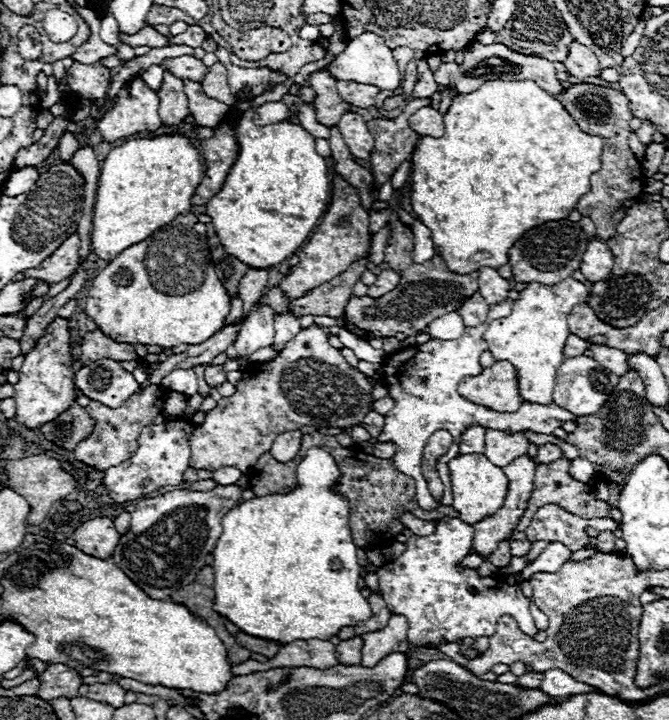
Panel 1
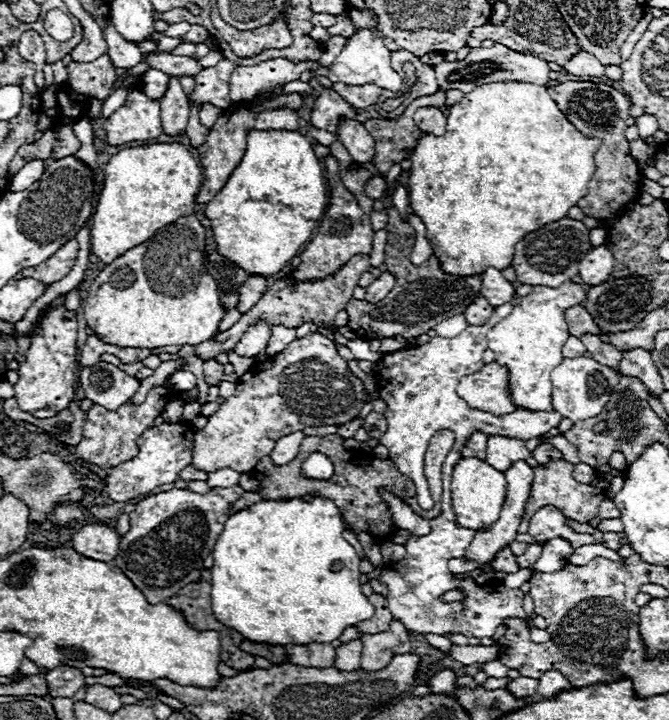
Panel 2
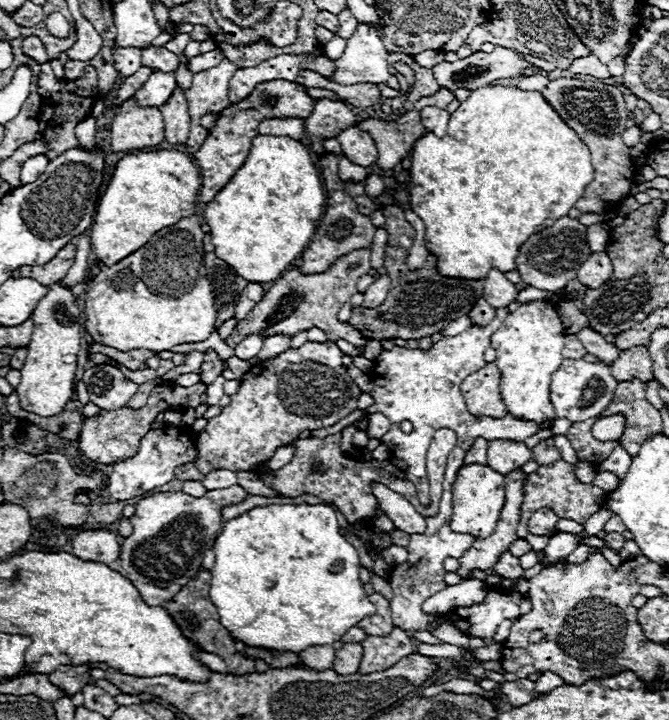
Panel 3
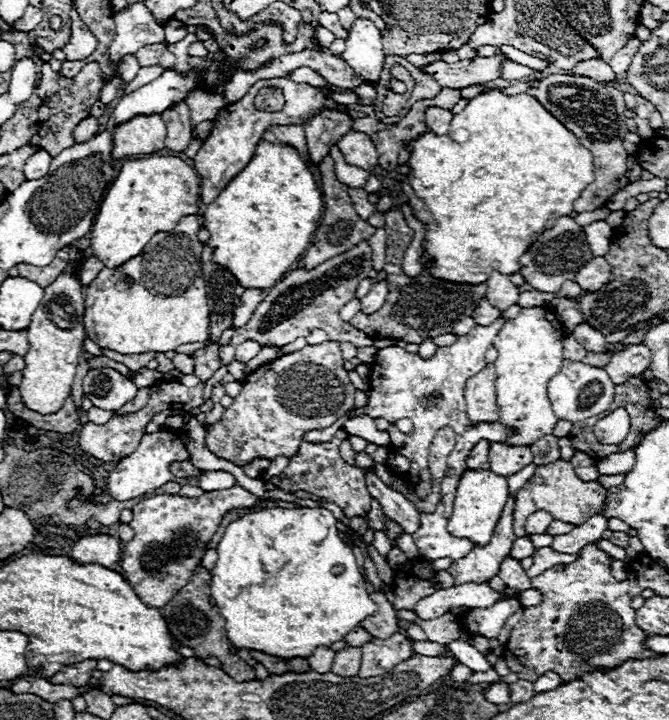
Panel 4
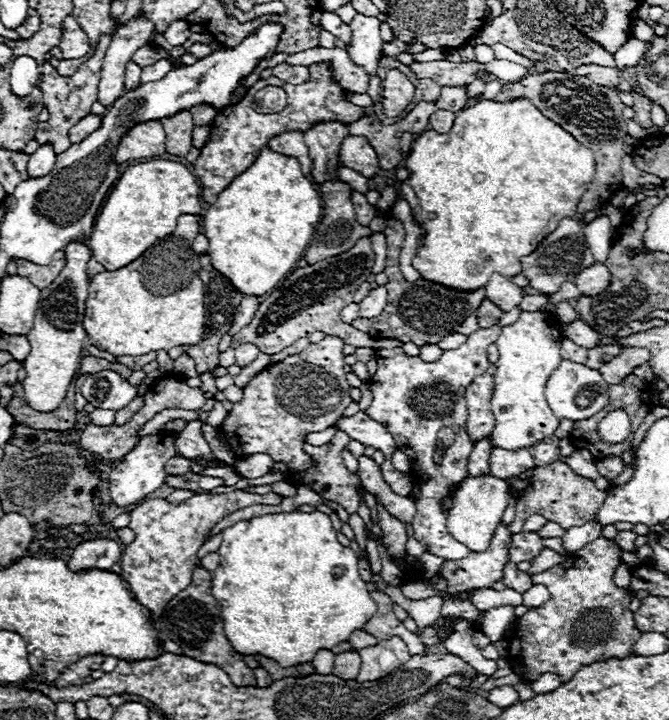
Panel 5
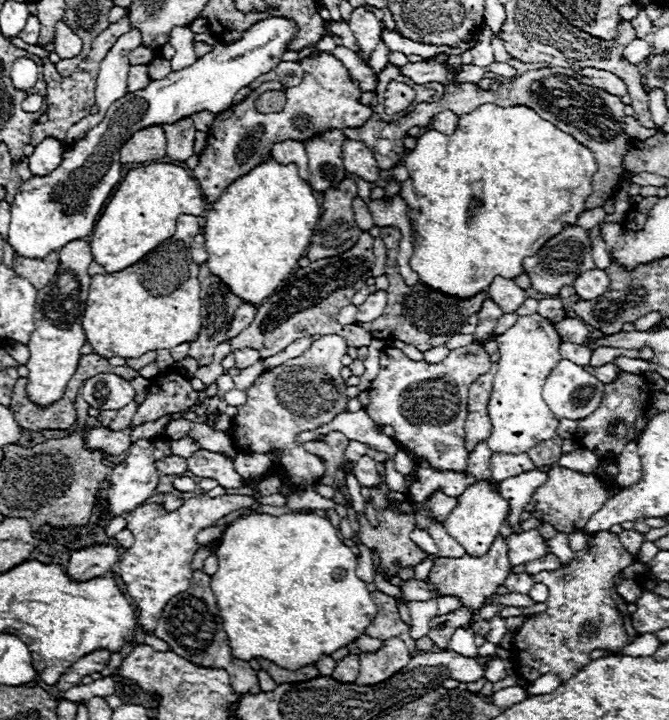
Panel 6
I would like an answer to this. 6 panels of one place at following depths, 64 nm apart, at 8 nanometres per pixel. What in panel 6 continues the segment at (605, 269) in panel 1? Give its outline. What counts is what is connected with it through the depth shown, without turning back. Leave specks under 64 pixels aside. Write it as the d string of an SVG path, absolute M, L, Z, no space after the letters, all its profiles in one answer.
M592 270L592 272L584 272L580 274L572 288L576 290L576 296L580 300L594 300L598 296L602 296L610 286L610 280L608 280L608 274L604 270Z

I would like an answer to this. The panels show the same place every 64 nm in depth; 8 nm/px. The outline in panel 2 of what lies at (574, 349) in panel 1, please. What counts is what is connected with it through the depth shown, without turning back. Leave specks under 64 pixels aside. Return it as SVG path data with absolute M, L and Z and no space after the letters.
M568 336L566 344L564 344L564 348L562 348L562 356L564 356L564 358L576 358L576 356L584 356L584 352L586 352L586 348L584 348L584 344L580 342L580 338Z

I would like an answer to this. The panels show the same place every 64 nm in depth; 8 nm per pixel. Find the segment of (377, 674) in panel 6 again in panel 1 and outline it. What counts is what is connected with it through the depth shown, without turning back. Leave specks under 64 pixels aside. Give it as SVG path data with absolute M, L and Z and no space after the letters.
M392 616L392 620L388 620L388 628L360 636L364 640L362 666L374 668L382 658L386 658L392 652L408 652L412 646L408 644L406 630L408 630L406 618Z

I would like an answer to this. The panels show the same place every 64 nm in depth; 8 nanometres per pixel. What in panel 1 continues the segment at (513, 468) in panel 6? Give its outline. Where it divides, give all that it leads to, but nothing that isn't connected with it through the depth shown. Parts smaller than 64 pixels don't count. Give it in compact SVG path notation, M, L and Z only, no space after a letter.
M486 430L484 456L498 468L508 466L512 460L528 454L528 440L524 434L506 434L500 430Z

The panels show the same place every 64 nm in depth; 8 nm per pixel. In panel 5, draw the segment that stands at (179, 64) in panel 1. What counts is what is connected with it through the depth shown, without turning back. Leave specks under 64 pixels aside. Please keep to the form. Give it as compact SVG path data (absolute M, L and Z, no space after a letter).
M148 44L148 46L144 46L144 48L138 48L138 50L132 54L132 62L138 64L138 66L150 66L150 64L154 64L154 62L160 60L160 58L172 60L170 54L168 54L164 48L152 46L152 44Z

